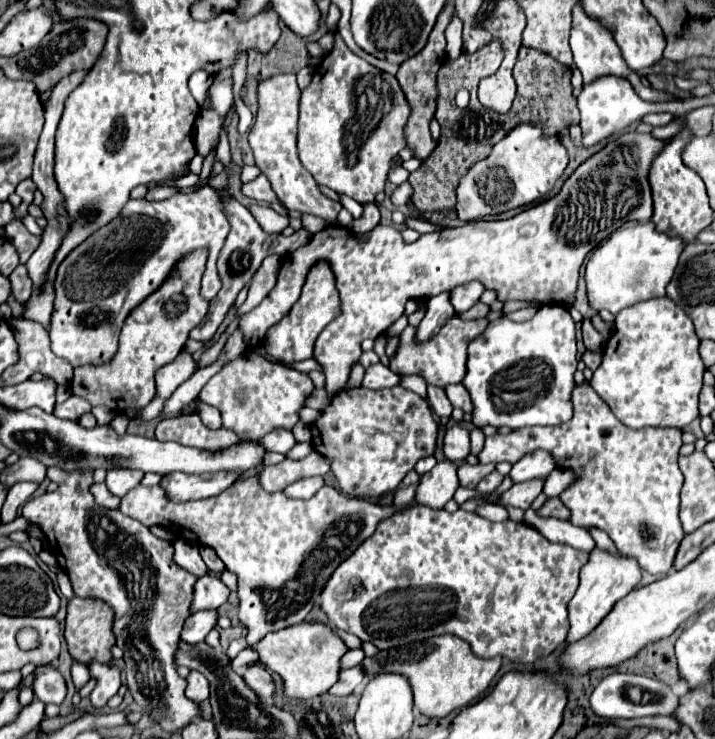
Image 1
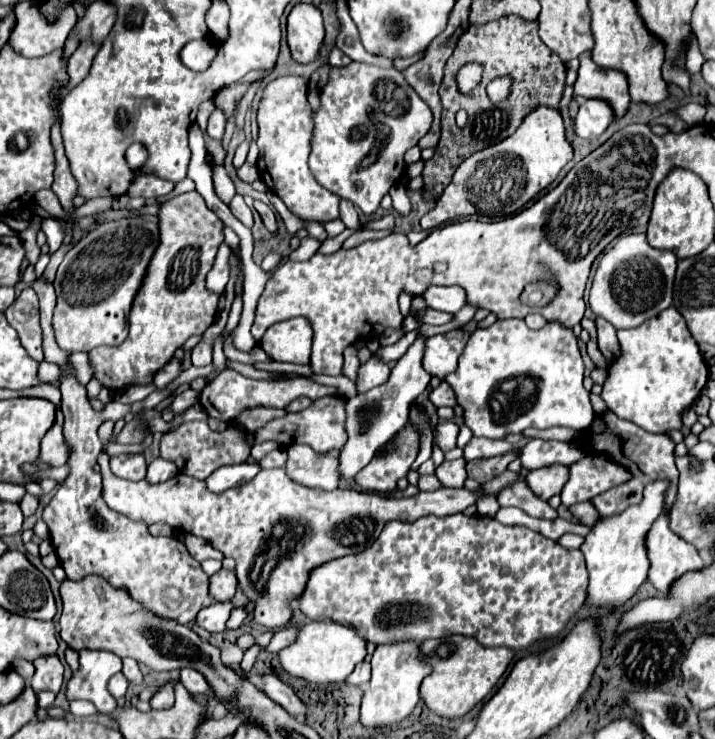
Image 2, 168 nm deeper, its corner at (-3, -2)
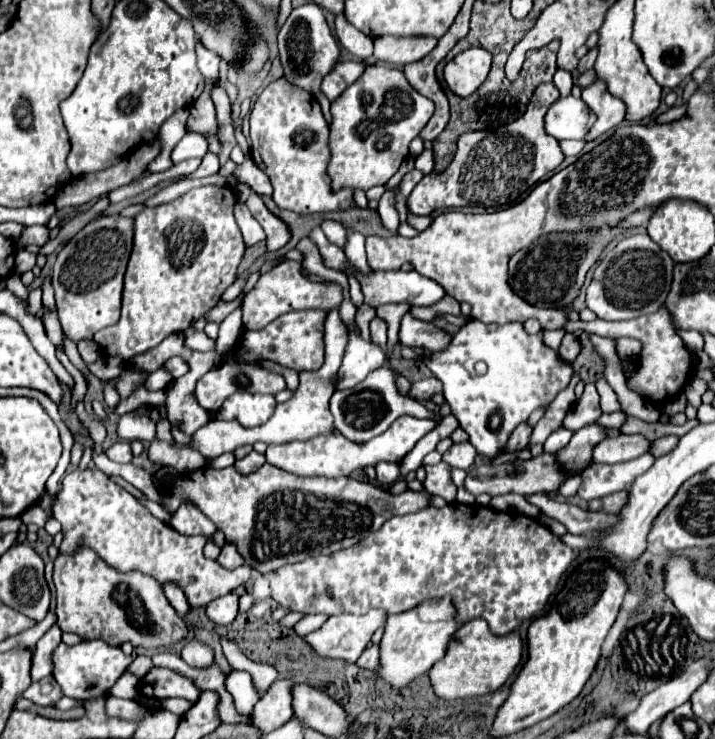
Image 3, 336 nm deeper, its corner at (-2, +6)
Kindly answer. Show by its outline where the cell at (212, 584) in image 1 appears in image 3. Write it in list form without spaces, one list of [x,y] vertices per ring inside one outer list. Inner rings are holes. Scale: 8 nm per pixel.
[[[226,542],[226,544],[222,546],[222,552],[220,552],[220,556],[218,556],[218,562],[220,562],[222,566],[226,566],[228,570],[232,570],[232,568],[242,566],[242,564],[244,564],[244,558],[242,558],[242,554],[238,552],[238,548],[236,548],[234,542]]]

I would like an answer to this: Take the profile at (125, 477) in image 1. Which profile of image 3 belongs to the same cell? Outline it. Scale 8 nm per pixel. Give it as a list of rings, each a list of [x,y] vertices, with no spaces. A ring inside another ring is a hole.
[[[116,442],[114,446],[110,446],[106,450],[106,456],[114,462],[120,462],[120,464],[128,464],[132,462],[132,450],[130,450],[130,444],[128,442]]]

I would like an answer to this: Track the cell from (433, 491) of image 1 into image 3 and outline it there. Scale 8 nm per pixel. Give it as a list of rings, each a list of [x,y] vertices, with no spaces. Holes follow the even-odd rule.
[[[470,442],[452,444],[444,454],[444,460],[452,468],[462,468],[462,470],[468,470],[474,464],[474,458],[476,458],[476,450],[474,450],[474,446]]]

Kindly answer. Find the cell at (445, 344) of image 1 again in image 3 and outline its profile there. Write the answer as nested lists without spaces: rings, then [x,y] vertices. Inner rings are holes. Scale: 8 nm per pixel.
[[[406,312],[400,320],[400,332],[398,340],[404,346],[410,348],[422,348],[426,352],[438,352],[444,350],[450,342],[450,336],[444,330],[438,330],[430,322],[422,322],[414,318],[410,312]]]

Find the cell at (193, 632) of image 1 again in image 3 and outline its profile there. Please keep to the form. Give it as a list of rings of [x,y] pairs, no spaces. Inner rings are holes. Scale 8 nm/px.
[[[230,592],[226,596],[220,596],[216,600],[212,600],[208,606],[206,606],[206,614],[212,622],[220,624],[220,626],[226,626],[230,624],[236,614],[238,614],[238,594]]]

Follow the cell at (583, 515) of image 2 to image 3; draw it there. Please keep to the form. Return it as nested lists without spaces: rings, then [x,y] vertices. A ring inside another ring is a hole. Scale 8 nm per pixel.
[[[628,490],[624,492],[616,492],[610,496],[604,496],[600,500],[592,500],[590,502],[590,510],[600,510],[600,512],[608,512],[608,514],[616,514],[626,506],[628,500]]]

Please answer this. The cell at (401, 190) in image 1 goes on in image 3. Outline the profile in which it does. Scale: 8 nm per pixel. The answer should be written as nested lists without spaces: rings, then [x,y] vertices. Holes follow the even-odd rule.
[[[424,150],[424,152],[416,158],[416,168],[418,168],[420,172],[424,172],[424,174],[432,172],[432,168],[434,168],[434,152],[432,152],[432,150]]]

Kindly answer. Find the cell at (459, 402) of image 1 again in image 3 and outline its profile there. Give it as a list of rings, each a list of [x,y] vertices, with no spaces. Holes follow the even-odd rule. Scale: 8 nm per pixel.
[[[424,378],[420,382],[412,382],[408,396],[414,400],[430,400],[432,394],[442,392],[442,384],[438,382],[438,378]]]

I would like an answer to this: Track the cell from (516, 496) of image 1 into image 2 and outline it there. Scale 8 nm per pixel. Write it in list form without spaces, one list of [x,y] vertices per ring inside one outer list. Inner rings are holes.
[[[547,466],[525,476],[525,484],[531,488],[531,492],[543,500],[559,494],[563,482],[567,482],[567,466]]]

